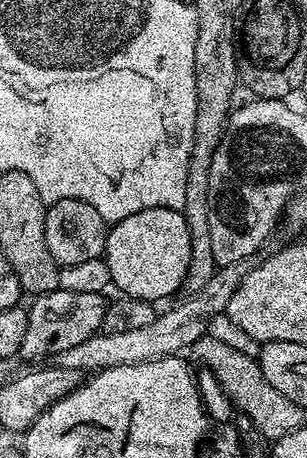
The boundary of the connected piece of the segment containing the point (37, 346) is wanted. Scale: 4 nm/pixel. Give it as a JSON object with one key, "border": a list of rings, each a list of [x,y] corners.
{"border":[[[56,289],[53,293],[42,293],[33,305],[27,306],[28,322],[26,335],[22,338],[19,356],[32,361],[35,357],[55,359],[62,351],[70,351],[77,343],[83,343],[101,332],[108,301],[101,294],[86,295],[85,292]]]}

